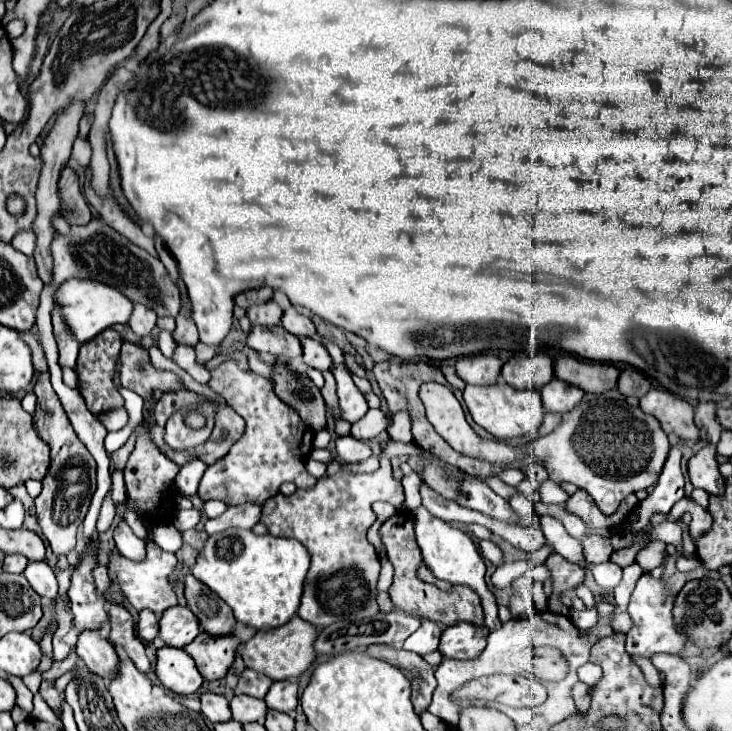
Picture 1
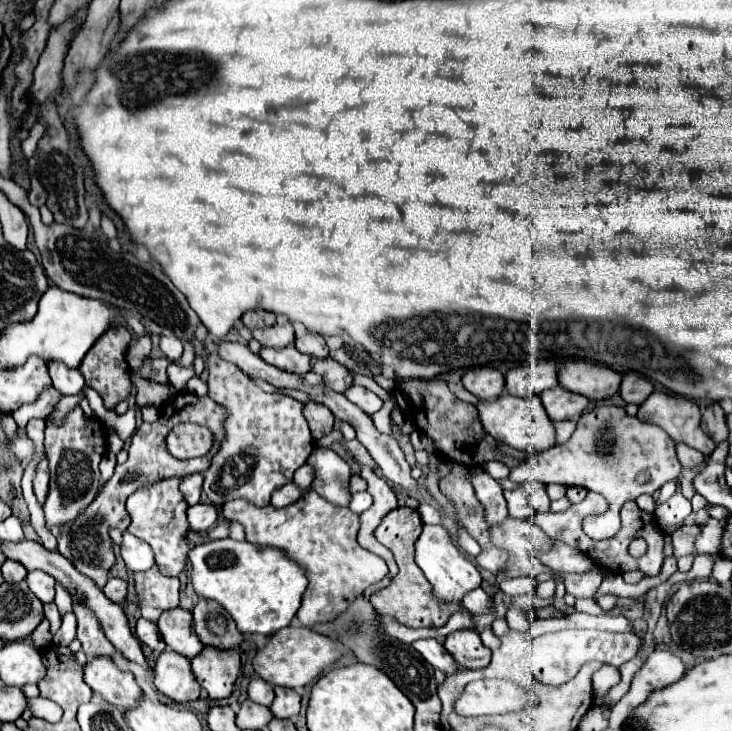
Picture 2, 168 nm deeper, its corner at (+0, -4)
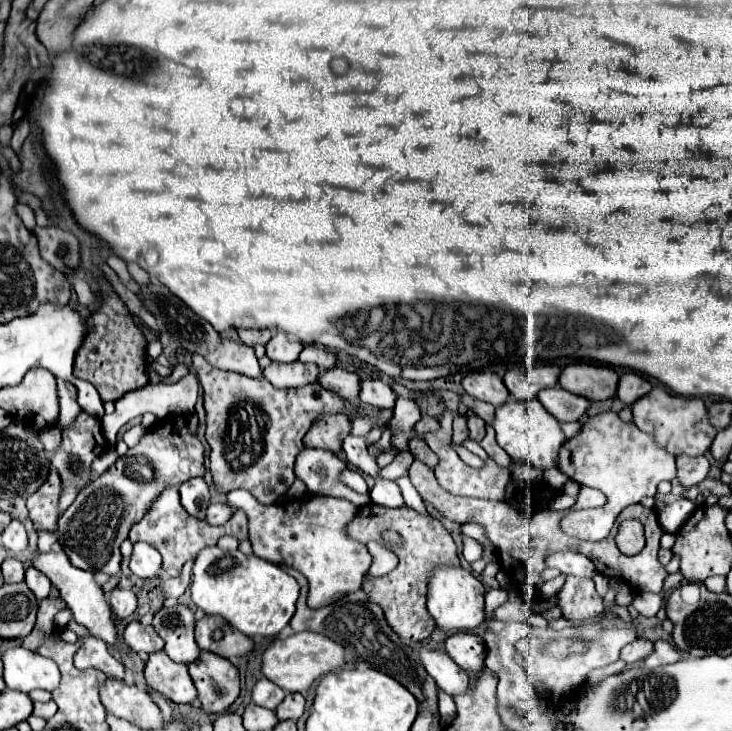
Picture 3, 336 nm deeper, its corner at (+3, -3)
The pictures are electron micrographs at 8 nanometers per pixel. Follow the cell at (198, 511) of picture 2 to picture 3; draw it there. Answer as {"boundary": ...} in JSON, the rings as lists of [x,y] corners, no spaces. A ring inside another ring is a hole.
{"boundary":[[[211,504],[207,508],[207,522],[223,524],[233,516],[233,508],[229,504]]]}

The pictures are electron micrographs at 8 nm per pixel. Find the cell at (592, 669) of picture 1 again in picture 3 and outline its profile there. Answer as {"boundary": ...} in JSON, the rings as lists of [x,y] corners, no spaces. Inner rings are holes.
{"boundary":[[[637,638],[637,640],[629,642],[629,644],[621,650],[621,660],[625,660],[627,664],[637,664],[637,662],[645,660],[651,652],[653,652],[653,642]]]}

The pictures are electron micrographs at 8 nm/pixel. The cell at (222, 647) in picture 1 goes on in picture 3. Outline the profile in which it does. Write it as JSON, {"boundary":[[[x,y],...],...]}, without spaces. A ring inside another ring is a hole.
{"boundary":[[[203,652],[199,662],[189,664],[189,674],[197,686],[201,708],[209,714],[225,712],[241,692],[237,666],[217,654]]]}

